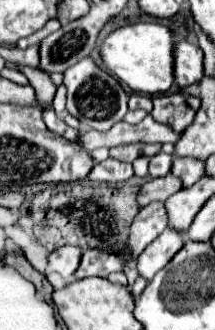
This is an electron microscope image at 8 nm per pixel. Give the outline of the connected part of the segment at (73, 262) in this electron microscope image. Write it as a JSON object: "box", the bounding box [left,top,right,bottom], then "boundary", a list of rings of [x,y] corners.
{"box":[47,245,83,277],"boundary":[[[69,245],[61,247],[49,255],[47,271],[55,271],[63,277],[71,277],[75,273],[75,269],[79,267],[81,255],[83,255],[83,251],[79,247],[69,247]]]}

